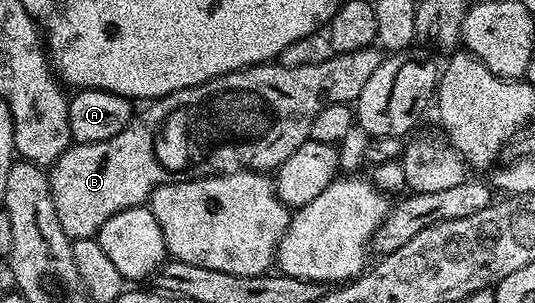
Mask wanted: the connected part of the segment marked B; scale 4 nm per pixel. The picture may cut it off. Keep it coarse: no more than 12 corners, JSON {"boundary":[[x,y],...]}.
{"boundary":[[376,45],[249,66],[47,170],[70,240],[168,182],[276,171]]}

